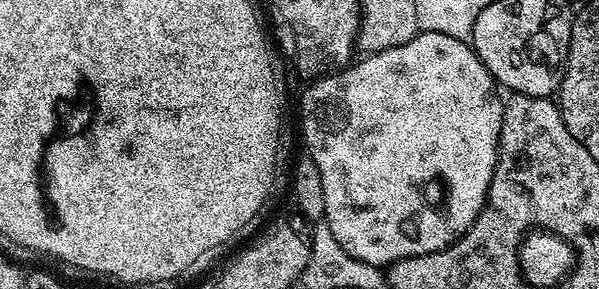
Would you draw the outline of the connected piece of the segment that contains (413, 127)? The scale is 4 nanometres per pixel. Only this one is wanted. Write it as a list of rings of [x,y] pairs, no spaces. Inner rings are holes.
[[[422,31],[404,45],[375,51],[362,58],[366,59],[359,58],[353,65],[315,79],[307,86],[310,88],[302,99],[302,139],[306,142],[305,154],[312,161],[316,161],[316,169],[320,169],[320,182],[324,184],[324,221],[328,229],[332,229],[332,237],[336,237],[336,241],[340,241],[340,245],[344,245],[344,249],[352,257],[373,267],[386,269],[391,263],[401,259],[436,253],[452,245],[476,221],[486,204],[494,170],[498,164],[498,142],[504,103],[501,98],[498,100],[499,88],[490,76],[489,69],[474,52],[473,46],[465,39],[448,37],[448,33]]]

